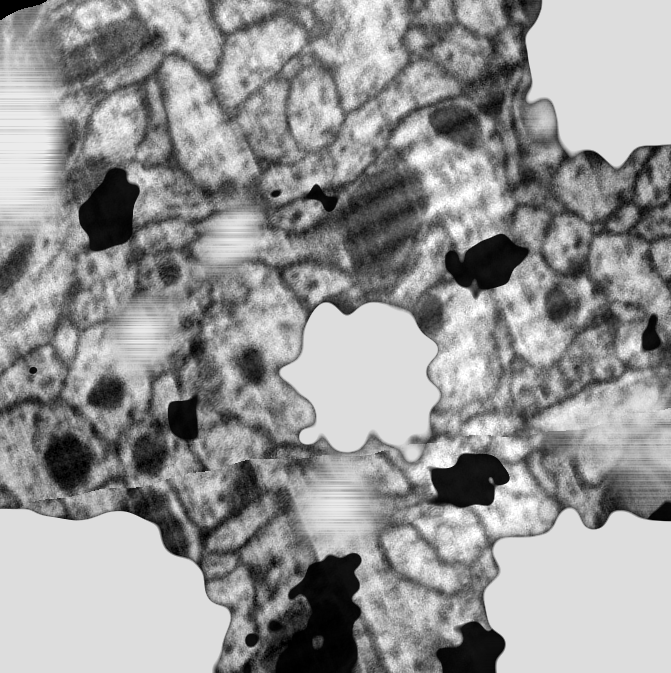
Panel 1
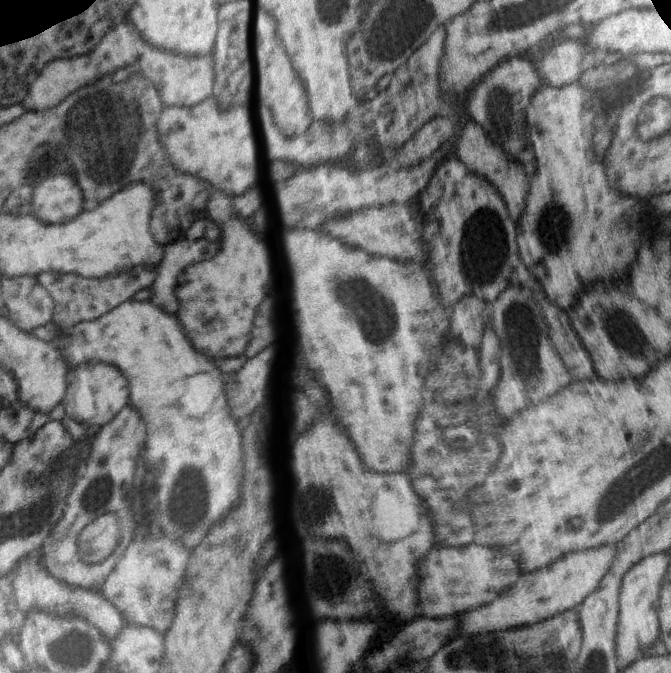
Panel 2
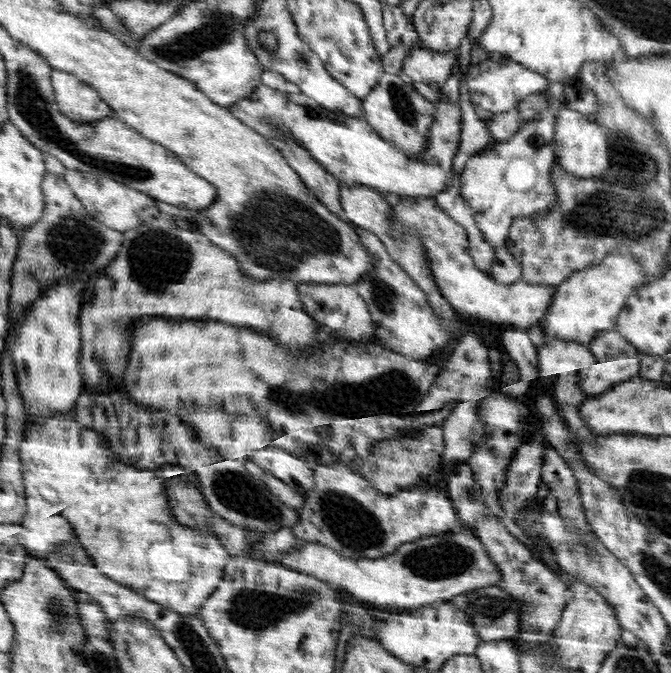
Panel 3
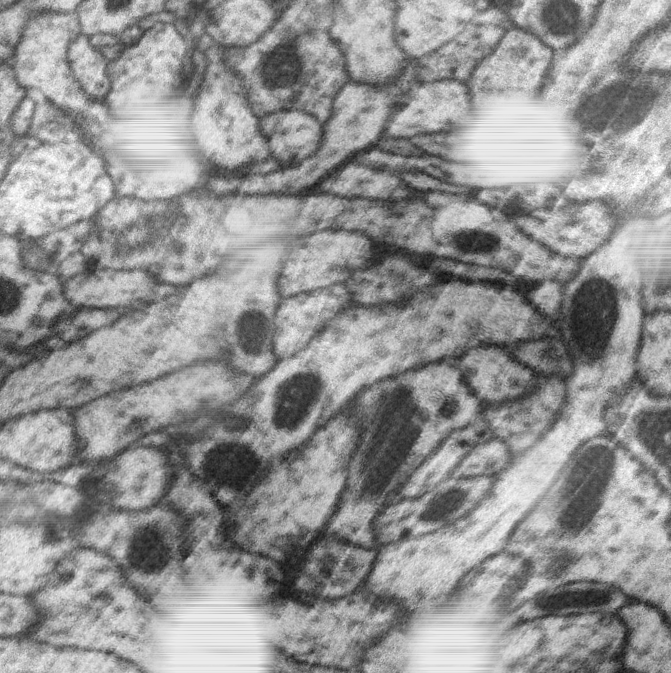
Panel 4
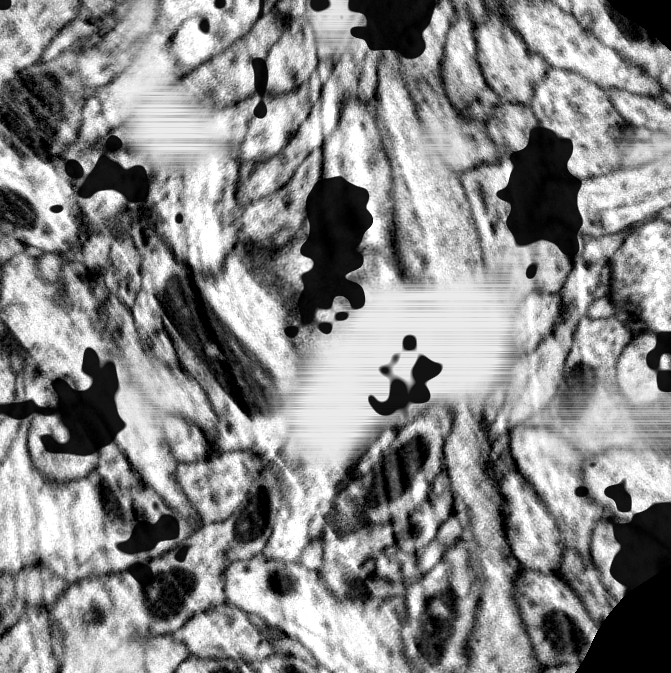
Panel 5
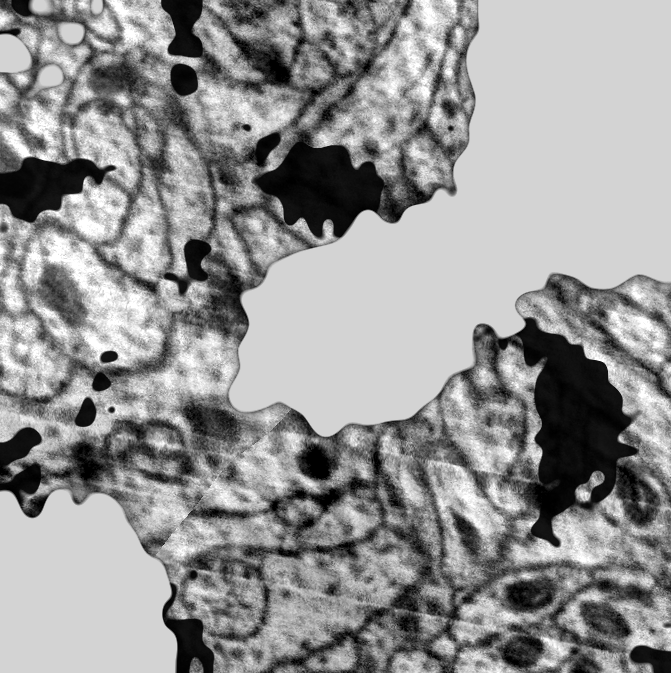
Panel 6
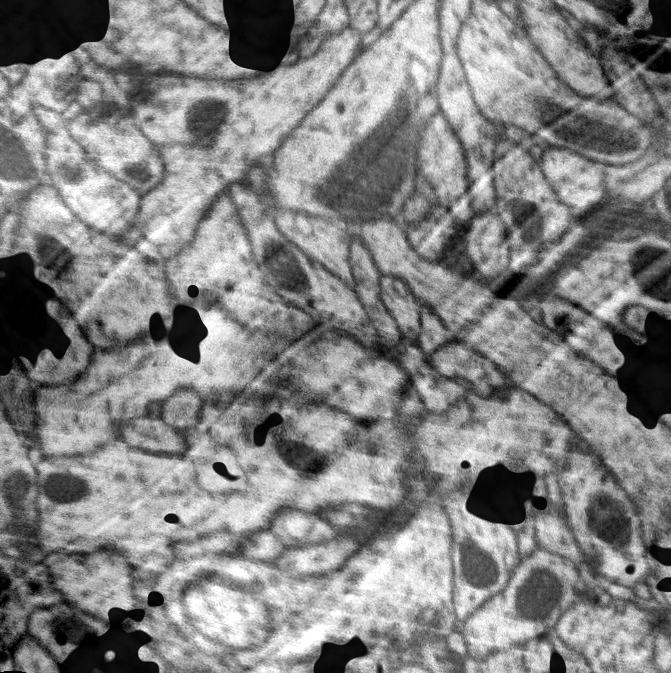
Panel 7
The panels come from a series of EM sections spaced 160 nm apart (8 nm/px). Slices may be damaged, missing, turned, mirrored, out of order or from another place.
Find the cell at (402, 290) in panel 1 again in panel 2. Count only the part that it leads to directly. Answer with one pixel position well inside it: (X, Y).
(247, 386)

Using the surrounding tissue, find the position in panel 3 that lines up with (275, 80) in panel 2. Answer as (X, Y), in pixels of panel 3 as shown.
(611, 406)

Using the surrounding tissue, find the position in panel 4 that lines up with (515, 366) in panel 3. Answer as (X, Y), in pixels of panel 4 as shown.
(409, 158)

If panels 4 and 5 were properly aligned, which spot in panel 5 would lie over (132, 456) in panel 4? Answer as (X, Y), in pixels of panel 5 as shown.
(310, 67)

